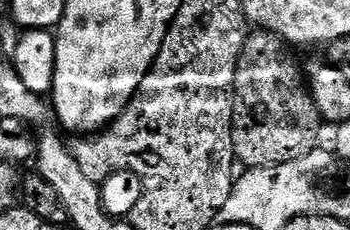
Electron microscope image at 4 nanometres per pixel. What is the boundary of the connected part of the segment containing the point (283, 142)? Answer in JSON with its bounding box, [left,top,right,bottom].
[232,31,320,169]

